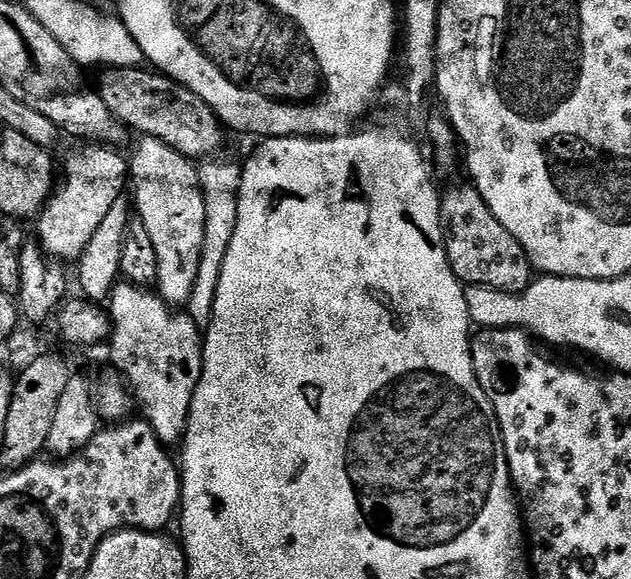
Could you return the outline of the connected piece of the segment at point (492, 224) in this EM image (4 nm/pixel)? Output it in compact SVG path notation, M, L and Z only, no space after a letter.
M452 187L443 192L440 200L440 223L444 227L444 248L450 261L450 269L465 285L489 287L502 293L521 295L534 278L534 268L526 249L490 213L486 201L475 187Z

